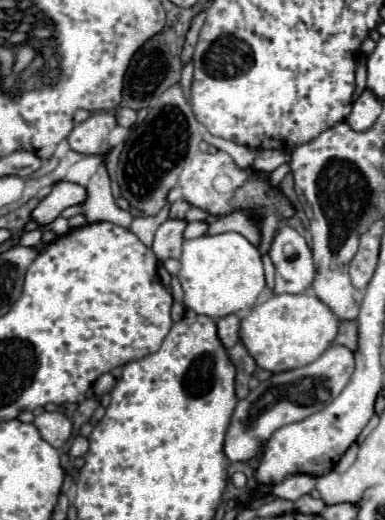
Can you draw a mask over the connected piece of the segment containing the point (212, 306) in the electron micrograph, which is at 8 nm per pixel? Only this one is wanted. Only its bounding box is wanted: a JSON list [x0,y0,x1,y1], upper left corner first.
[178,232,264,318]

